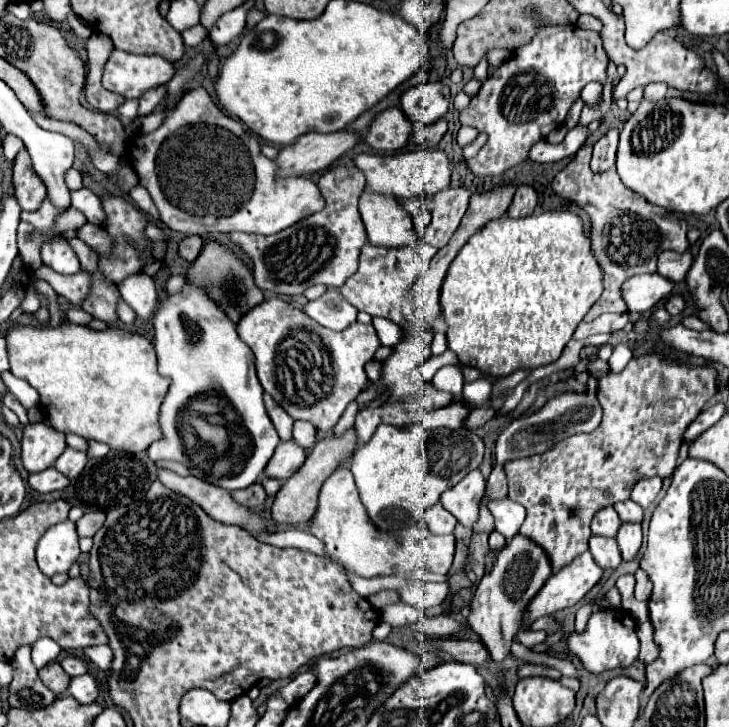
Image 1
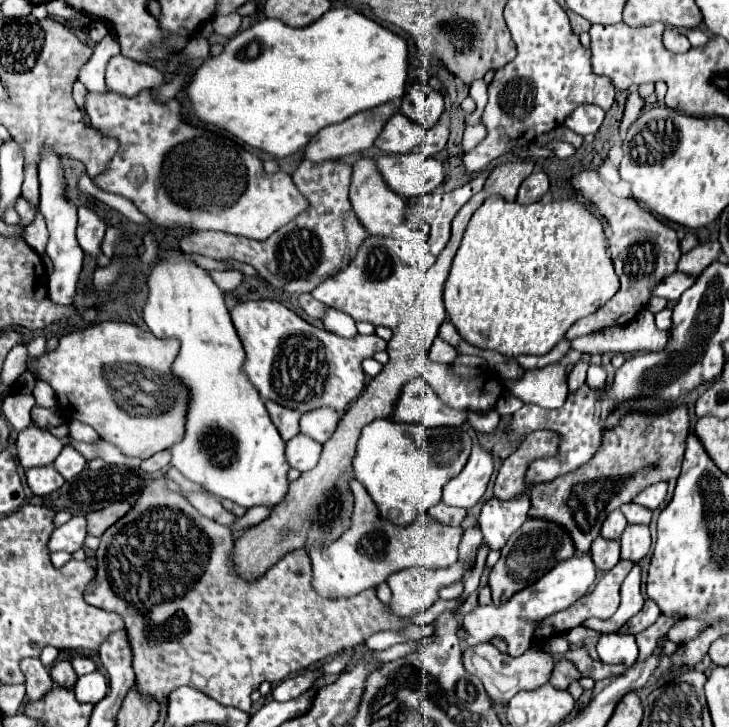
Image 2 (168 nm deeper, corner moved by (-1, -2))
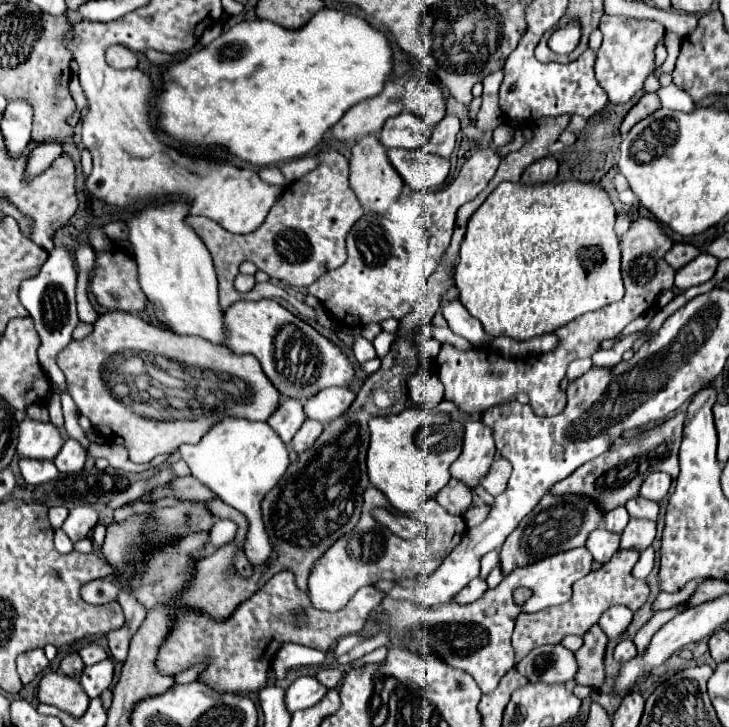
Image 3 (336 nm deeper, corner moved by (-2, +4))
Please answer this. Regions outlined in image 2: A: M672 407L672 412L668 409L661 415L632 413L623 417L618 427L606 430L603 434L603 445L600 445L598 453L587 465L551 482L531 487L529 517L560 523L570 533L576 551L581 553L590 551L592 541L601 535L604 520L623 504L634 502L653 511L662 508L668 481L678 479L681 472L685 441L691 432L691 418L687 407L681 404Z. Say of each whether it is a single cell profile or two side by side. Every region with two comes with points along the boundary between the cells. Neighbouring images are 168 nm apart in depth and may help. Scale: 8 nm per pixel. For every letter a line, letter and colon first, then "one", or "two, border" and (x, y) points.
A: two, border (666, 483), (661, 480), (647, 485), (633, 498), (633, 501)

